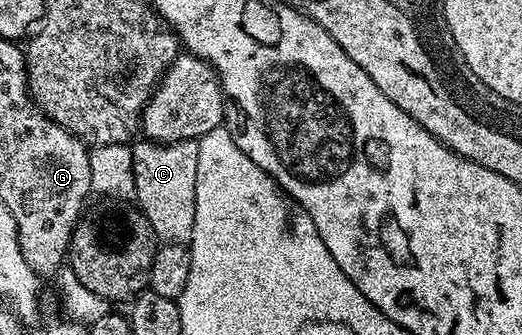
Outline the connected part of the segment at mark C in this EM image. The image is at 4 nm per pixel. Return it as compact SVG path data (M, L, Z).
M142 139L131 148L135 177L135 200L149 219L161 244L187 244L195 224L196 167L199 165L197 140L158 144Z

